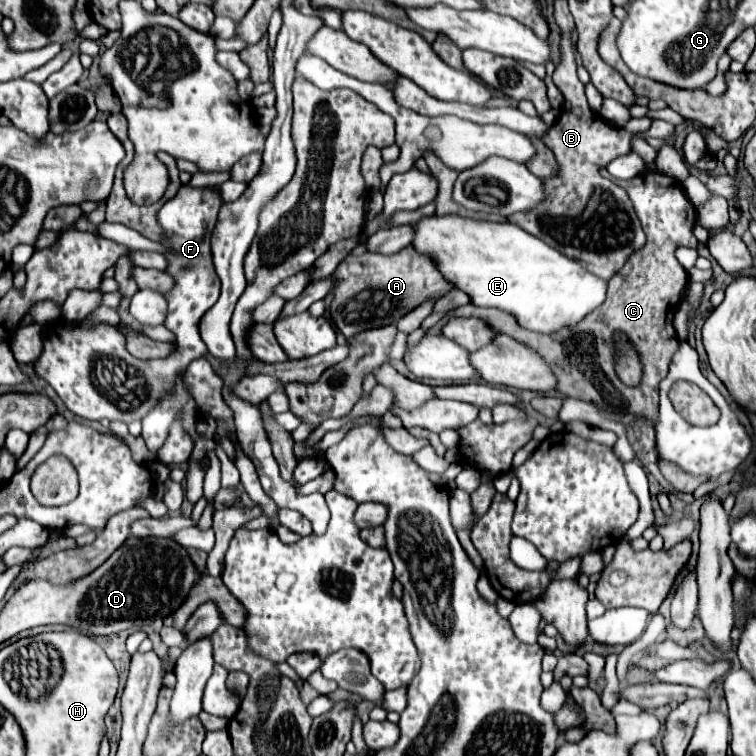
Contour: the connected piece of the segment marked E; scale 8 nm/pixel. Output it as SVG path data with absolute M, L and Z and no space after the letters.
M429 217L413 225L415 239L413 245L417 251L433 255L441 273L457 289L465 291L471 297L471 303L477 307L495 307L511 313L523 329L553 335L563 327L573 327L583 321L593 309L603 305L607 297L607 281L583 269L577 261L565 257L561 251L553 249L539 237L523 231L513 223L491 223L491 221L473 221L463 217Z

